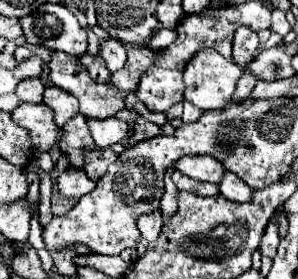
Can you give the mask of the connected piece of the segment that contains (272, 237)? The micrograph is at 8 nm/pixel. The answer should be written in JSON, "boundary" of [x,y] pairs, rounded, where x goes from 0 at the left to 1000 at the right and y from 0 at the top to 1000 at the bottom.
{"boundary":[[[913,778],[906,806],[893,814],[893,835],[886,835],[879,864],[872,864],[872,907],[893,914],[893,921],[919,921],[919,907],[926,907],[926,892],[933,892],[933,864],[940,864],[933,799],[926,799],[926,785]]]}

